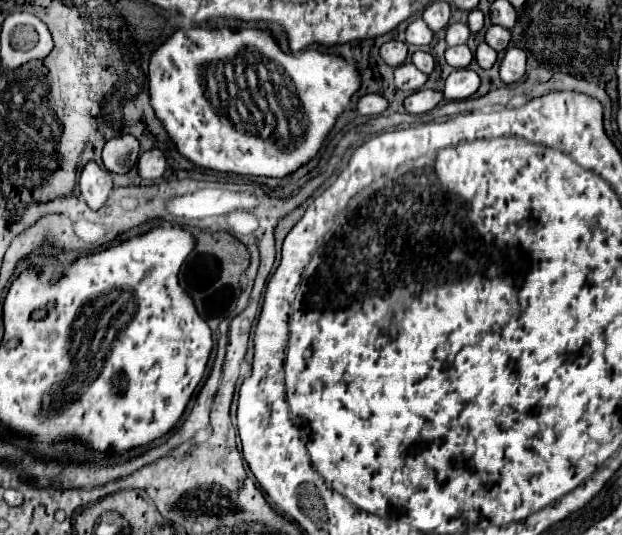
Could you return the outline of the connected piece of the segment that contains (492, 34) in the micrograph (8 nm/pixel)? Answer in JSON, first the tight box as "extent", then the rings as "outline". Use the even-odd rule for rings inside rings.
{"extent":[486,26,512,52],"outline":[[[490,26],[486,30],[486,42],[488,42],[488,46],[492,46],[498,52],[508,48],[510,38],[512,38],[512,32],[506,30],[506,28],[502,28],[502,26]]]}

